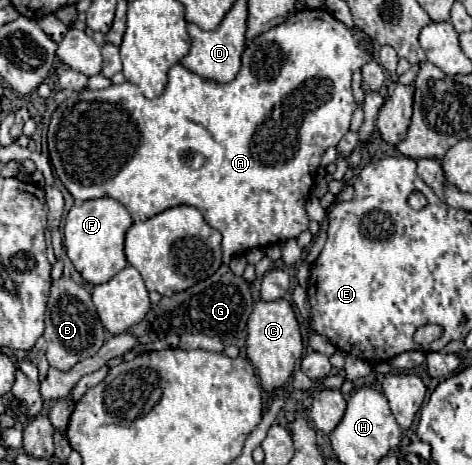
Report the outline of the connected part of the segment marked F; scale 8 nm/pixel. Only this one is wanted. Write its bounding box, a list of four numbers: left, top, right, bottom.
[63,198,133,284]

